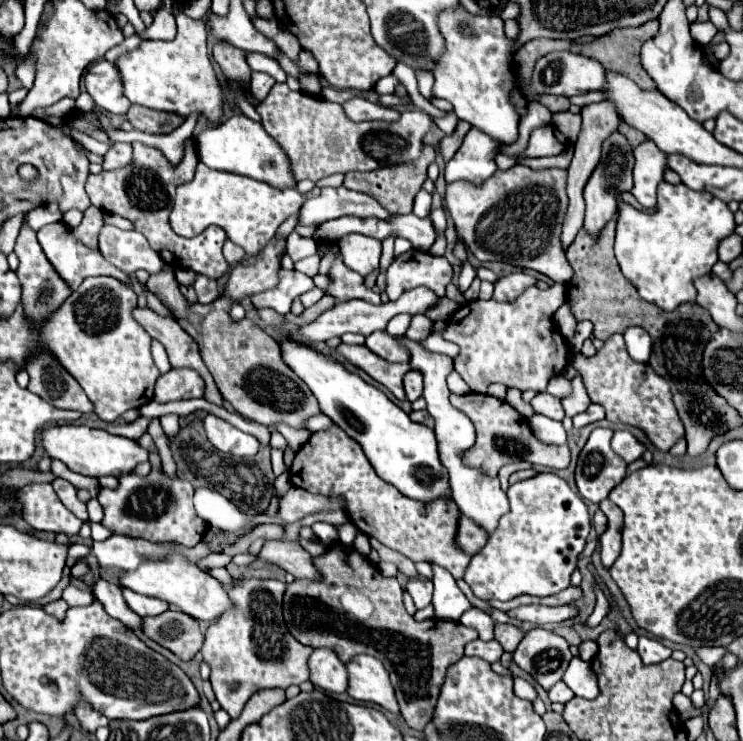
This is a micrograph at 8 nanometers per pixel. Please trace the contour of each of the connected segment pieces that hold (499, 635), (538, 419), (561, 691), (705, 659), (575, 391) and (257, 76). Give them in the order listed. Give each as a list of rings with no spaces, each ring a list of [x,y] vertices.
[[[496,623],[494,633],[496,633],[496,641],[498,641],[498,643],[502,645],[502,649],[508,651],[508,653],[512,653],[512,651],[518,647],[520,639],[524,637],[524,633],[522,633],[520,629],[516,629],[516,627],[512,627],[512,625],[500,625],[500,623]]]
[[[538,413],[534,417],[530,417],[528,421],[530,421],[530,427],[532,427],[532,433],[540,441],[558,443],[558,445],[566,443],[566,431],[564,431],[560,421],[552,421],[552,419],[548,419],[544,415],[538,415]]]
[[[560,681],[560,683],[556,683],[556,685],[548,691],[548,697],[550,697],[550,701],[568,703],[568,701],[574,697],[574,693],[572,693],[572,689],[568,689],[568,685],[566,685],[564,681]]]
[[[700,647],[700,649],[694,649],[694,651],[696,651],[698,659],[700,659],[702,663],[710,665],[710,667],[718,665],[720,659],[724,657],[724,653],[726,653],[724,647]]]
[[[580,375],[572,381],[572,393],[562,397],[562,405],[564,405],[565,414],[568,417],[574,417],[574,415],[586,411],[586,407],[590,405],[590,397],[584,389],[584,383],[582,383]]]
[[[252,73],[250,93],[252,93],[258,101],[262,101],[262,99],[270,93],[270,89],[272,89],[274,83],[276,83],[276,81],[274,81],[268,73]]]

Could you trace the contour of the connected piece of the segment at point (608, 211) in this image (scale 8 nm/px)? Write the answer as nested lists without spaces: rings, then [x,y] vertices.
[[[614,131],[604,143],[602,143],[602,157],[596,165],[594,173],[590,175],[586,187],[584,187],[584,201],[586,201],[586,217],[584,217],[584,229],[590,235],[598,235],[598,231],[612,219],[616,213],[616,193],[624,193],[632,189],[632,169],[634,169],[634,155],[628,139]]]

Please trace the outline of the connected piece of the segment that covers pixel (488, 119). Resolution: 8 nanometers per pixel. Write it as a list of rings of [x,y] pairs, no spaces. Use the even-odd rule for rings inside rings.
[[[454,7],[454,9],[444,9],[440,13],[438,27],[444,37],[446,49],[440,55],[440,59],[436,59],[436,67],[432,71],[434,89],[432,89],[430,99],[448,99],[459,120],[468,121],[473,127],[482,129],[484,133],[488,133],[494,139],[500,139],[502,143],[508,143],[508,145],[514,143],[518,139],[518,121],[520,121],[516,109],[512,107],[508,99],[510,87],[514,85],[514,63],[512,63],[512,53],[510,53],[514,41],[506,39],[502,19],[500,17],[476,17],[476,15],[468,15],[464,7]],[[462,25],[470,27],[470,35],[462,33]]]

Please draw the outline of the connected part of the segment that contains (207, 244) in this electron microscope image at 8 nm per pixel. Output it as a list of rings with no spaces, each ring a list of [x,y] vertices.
[[[132,143],[132,163],[116,171],[102,171],[98,175],[90,175],[86,181],[86,193],[94,207],[100,205],[100,209],[106,213],[116,213],[120,217],[130,219],[136,231],[140,231],[148,239],[148,243],[152,243],[152,249],[168,265],[178,269],[192,269],[212,279],[220,279],[228,269],[228,263],[222,255],[222,243],[226,239],[224,231],[218,225],[210,225],[208,229],[202,231],[202,235],[186,239],[178,237],[168,223],[174,189],[180,183],[188,183],[194,179],[196,165],[198,157],[192,143],[186,147],[186,155],[178,167],[172,167],[160,151],[146,147],[142,143]]]

